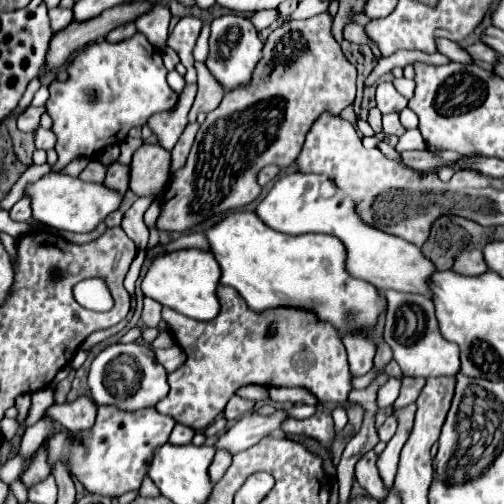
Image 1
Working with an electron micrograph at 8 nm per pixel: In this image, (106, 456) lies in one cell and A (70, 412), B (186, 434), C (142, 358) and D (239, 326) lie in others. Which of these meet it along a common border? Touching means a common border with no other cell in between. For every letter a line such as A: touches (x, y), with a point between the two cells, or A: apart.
A: touches (94, 422)
B: touches (170, 432)
C: touches (125, 409)
D: touches (166, 414)

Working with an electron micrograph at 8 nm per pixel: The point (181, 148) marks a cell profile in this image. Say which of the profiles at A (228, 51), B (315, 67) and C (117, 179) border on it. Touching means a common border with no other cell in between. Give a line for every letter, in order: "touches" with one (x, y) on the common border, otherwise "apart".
A: apart
B: touches (189, 151)
C: apart

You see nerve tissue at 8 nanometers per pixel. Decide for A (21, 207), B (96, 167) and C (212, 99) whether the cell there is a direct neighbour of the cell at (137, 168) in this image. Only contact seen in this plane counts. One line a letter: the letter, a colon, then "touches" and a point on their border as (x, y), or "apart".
A: apart
B: apart
C: apart

